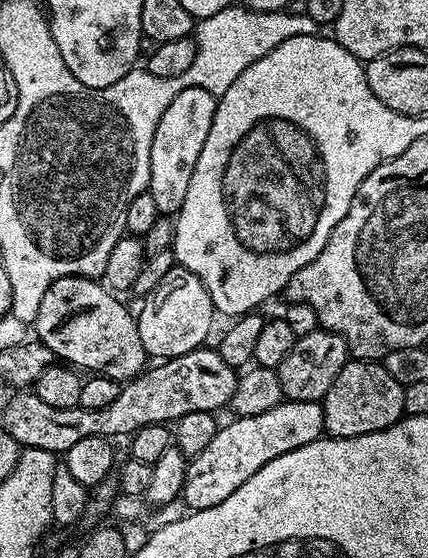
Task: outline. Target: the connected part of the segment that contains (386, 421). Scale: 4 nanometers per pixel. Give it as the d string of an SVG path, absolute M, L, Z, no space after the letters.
M349 360L324 397L325 431L334 438L349 438L390 428L405 417L404 387L379 361Z

